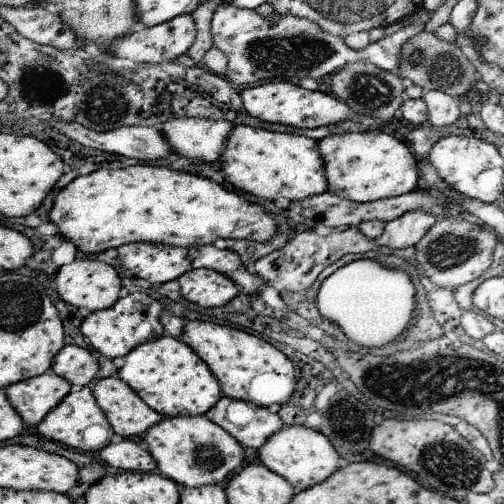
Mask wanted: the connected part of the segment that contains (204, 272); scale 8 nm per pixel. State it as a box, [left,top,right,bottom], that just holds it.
[177,269,238,308]

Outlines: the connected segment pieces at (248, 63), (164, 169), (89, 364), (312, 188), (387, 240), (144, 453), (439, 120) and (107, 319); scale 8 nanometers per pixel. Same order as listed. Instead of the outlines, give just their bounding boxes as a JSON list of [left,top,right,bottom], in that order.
[[212,3,431,86],[49,165,276,256],[52,345,100,387],[219,125,328,204],[372,210,435,248],[99,439,158,472],[421,91,461,126],[80,291,165,358]]

